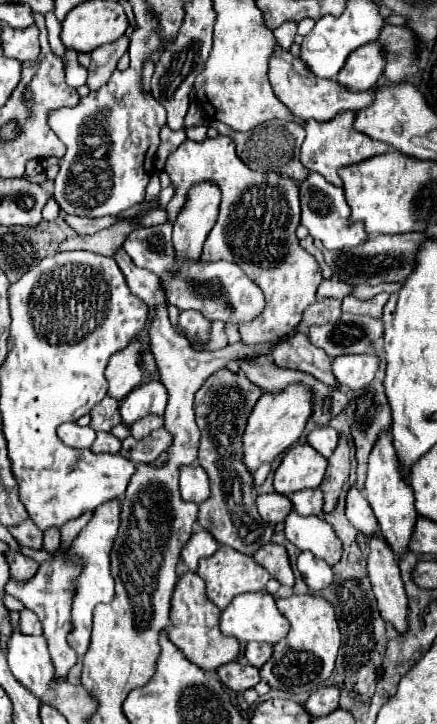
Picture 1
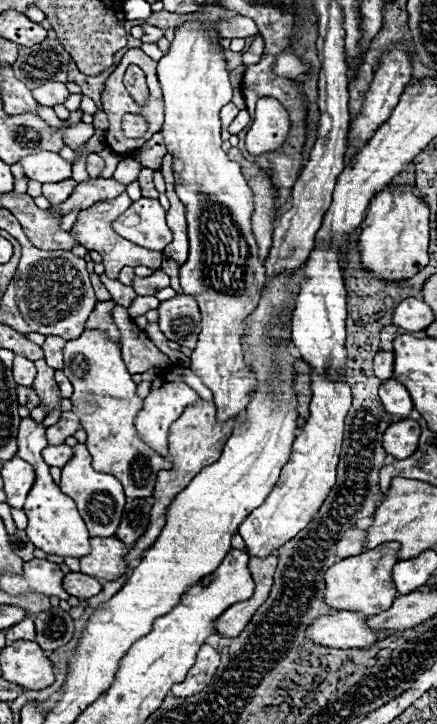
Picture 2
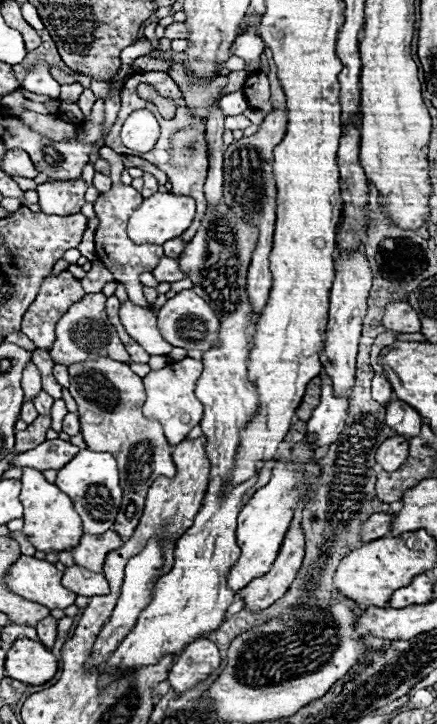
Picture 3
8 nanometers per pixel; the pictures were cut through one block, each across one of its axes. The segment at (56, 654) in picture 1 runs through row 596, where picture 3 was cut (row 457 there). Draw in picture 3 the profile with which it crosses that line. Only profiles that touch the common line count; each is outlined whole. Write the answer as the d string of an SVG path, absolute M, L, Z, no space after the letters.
M60 438L44 440L34 450L26 450L18 454L12 460L12 466L18 466L18 468L28 466L36 470L50 470L50 468L60 470L62 466L66 466L66 462L70 462L70 458L74 458L74 454L78 454L78 448L70 442L64 442Z

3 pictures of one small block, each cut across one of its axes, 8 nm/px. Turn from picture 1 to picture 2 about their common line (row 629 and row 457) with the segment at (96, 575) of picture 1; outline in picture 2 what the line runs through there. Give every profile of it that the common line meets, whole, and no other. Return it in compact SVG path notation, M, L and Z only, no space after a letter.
M76 444L72 460L62 468L60 488L62 488L64 494L68 494L76 502L78 512L82 514L90 536L94 536L94 534L116 534L120 518L122 518L122 510L124 510L124 504L126 504L122 484L110 474L92 470L90 462L92 462L92 458L90 458L86 446Z

